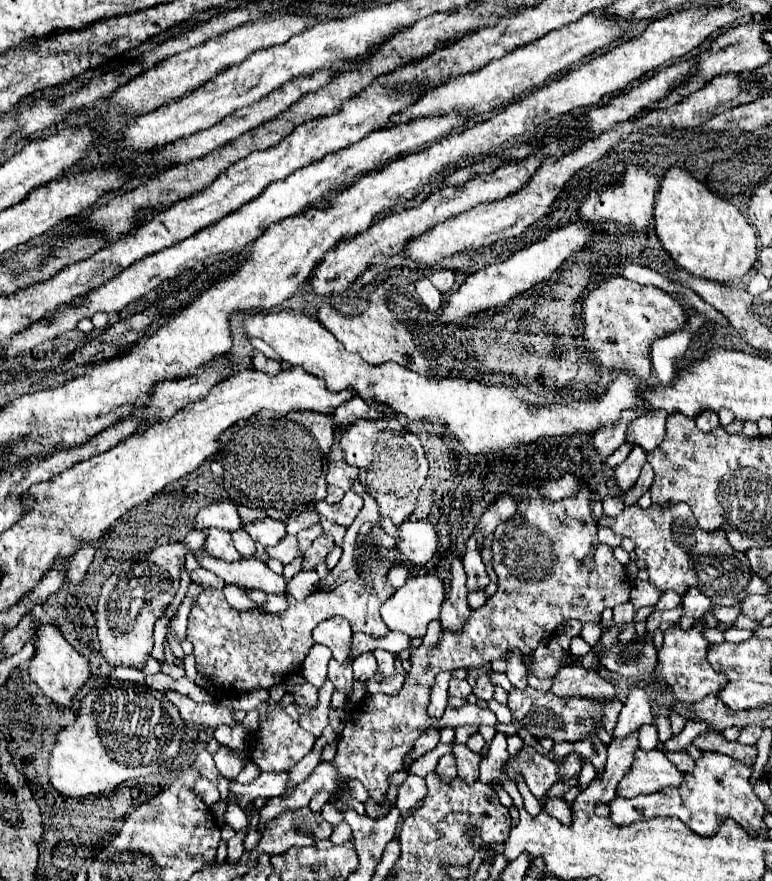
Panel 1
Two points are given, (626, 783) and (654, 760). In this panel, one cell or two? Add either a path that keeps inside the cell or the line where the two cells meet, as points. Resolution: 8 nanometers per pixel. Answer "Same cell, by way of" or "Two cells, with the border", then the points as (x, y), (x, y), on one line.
Same cell, by way of (641, 773)

